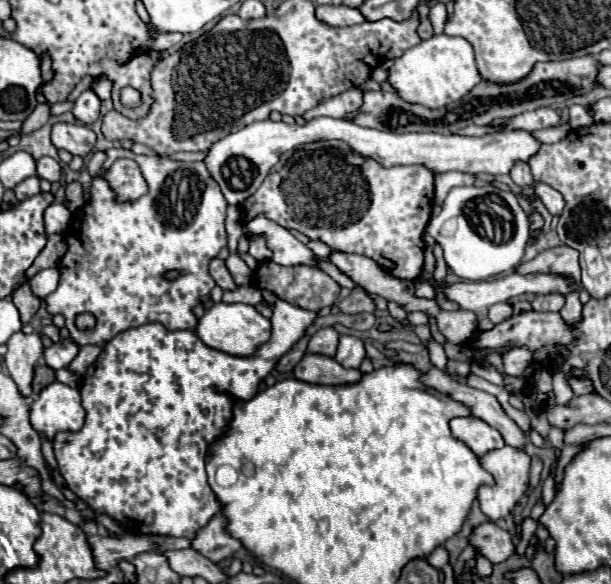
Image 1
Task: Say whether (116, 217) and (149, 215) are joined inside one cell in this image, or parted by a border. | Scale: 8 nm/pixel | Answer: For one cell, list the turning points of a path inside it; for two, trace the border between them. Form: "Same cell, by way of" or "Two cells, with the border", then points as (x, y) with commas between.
Same cell, by way of (129, 215)

